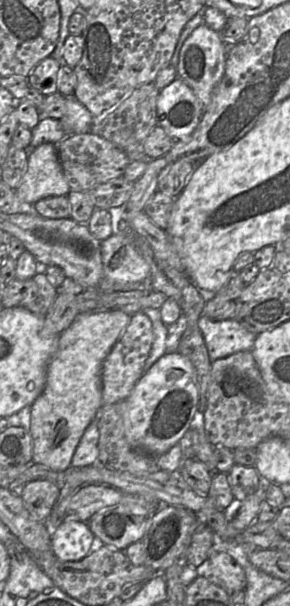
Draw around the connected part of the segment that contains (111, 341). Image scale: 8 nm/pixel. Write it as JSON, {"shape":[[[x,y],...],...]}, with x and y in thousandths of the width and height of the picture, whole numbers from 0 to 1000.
{"shape":[[[414,510],[321,512],[272,517],[252,533],[200,554],[200,576],[176,591],[159,614],[148,647],[103,670],[110,721],[110,761],[193,779],[245,771],[255,746],[300,705],[352,672],[352,604],[397,566],[421,554],[448,531],[448,521]]]}

